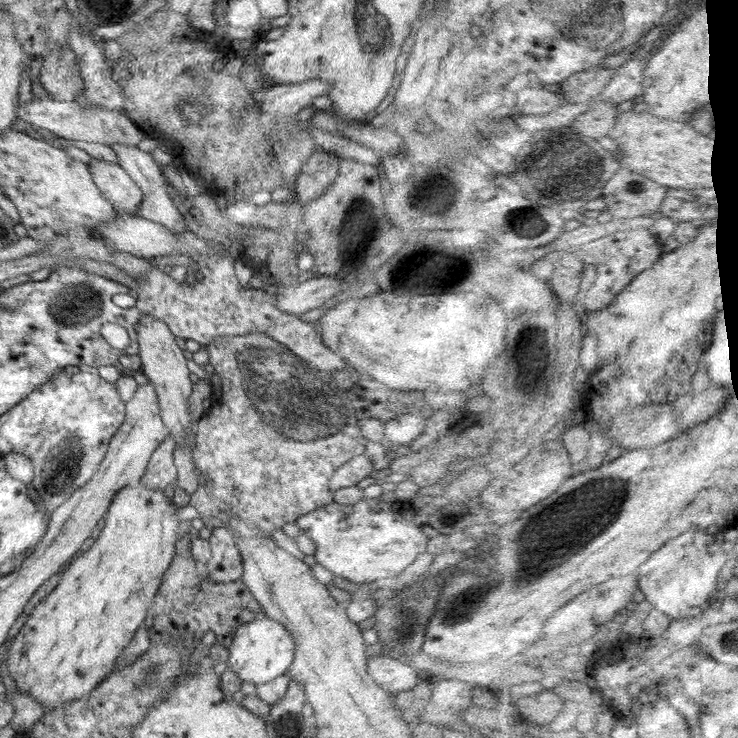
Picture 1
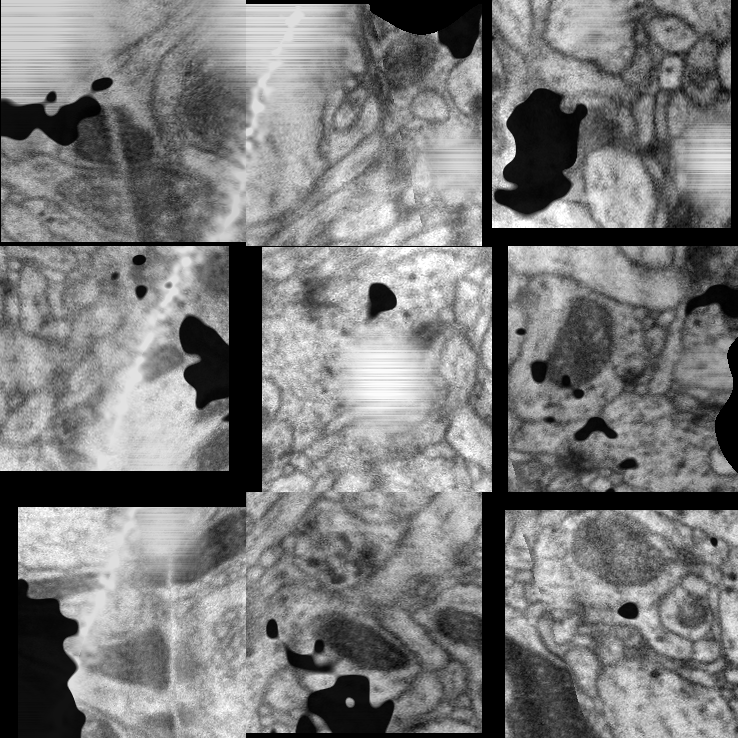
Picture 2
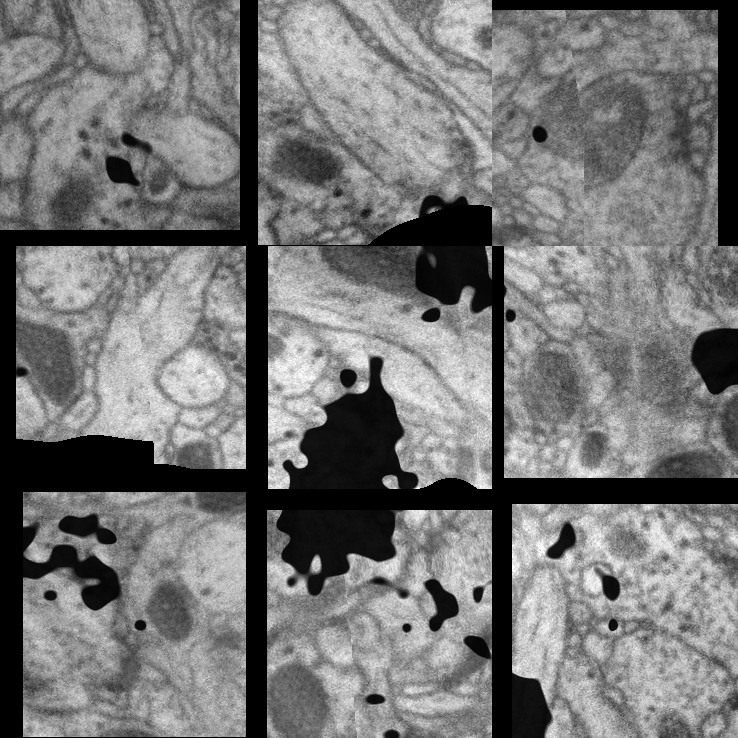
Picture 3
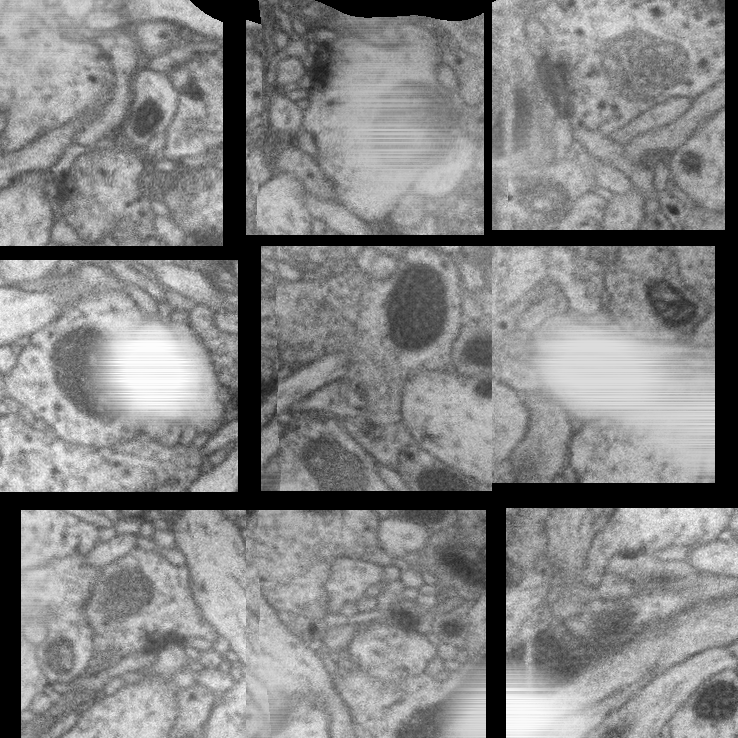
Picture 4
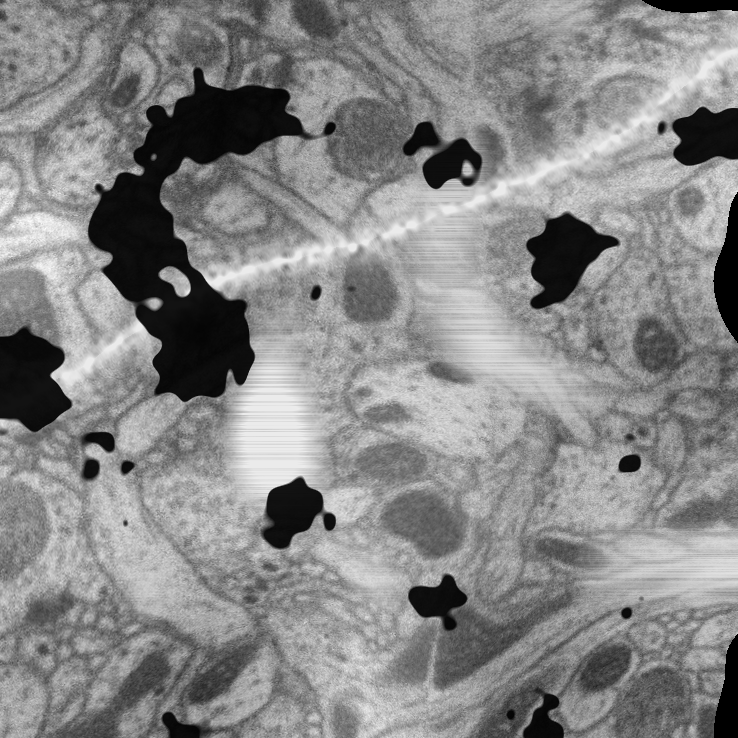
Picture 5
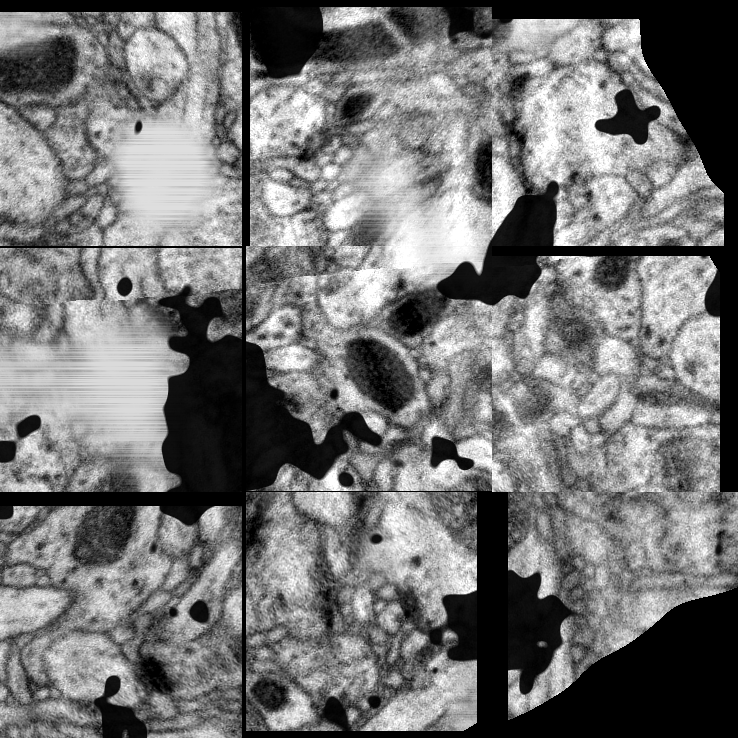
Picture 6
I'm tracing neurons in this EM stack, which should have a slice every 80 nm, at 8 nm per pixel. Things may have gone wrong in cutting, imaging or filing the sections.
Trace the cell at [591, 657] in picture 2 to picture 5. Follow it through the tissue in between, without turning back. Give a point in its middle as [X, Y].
[69, 677]

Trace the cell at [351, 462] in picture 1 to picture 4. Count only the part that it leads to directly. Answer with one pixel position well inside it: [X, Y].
[349, 579]

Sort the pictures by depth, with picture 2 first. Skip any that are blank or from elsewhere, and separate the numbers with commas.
2, 5, 4, 6, 3, 1

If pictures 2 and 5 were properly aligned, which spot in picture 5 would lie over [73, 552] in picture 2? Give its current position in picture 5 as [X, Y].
[573, 517]

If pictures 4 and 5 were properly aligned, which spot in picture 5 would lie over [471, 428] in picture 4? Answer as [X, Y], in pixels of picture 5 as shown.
[429, 404]

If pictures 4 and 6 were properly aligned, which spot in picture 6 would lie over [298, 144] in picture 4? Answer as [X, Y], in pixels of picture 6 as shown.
[360, 539]

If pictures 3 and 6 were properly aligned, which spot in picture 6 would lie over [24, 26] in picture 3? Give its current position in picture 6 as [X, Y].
[192, 655]

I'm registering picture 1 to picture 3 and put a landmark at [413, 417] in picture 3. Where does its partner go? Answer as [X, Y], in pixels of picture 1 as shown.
[572, 660]

